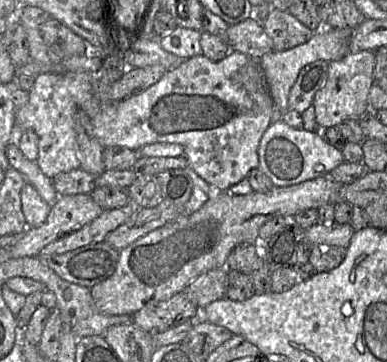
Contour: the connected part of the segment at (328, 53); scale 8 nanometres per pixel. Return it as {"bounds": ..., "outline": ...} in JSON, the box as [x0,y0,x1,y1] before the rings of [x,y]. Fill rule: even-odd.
{"bounds":[257,28,351,113],"outline":[[[322,28],[314,32],[311,38],[301,45],[284,51],[273,50],[257,59],[264,73],[268,91],[277,113],[283,113],[288,110],[289,92],[296,82],[300,70],[318,60],[331,62],[346,56],[349,53],[351,34],[351,28]]]}

